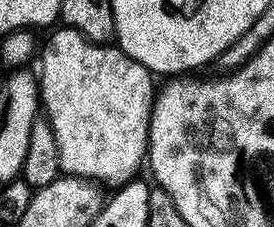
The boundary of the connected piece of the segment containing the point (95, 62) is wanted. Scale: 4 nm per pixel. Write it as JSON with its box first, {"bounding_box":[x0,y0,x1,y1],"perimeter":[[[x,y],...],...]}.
{"bounding_box":[39,27,155,187],"perimeter":[[[68,27],[54,28],[53,34],[49,37],[49,42],[44,42],[43,48],[39,53],[39,62],[41,61],[41,81],[39,80],[39,101],[43,106],[43,113],[49,116],[47,121],[48,128],[52,129],[55,135],[55,143],[59,151],[59,159],[61,160],[62,170],[71,177],[85,177],[88,181],[95,181],[102,186],[120,187],[127,181],[134,180],[138,176],[137,168],[142,168],[143,162],[147,157],[149,148],[149,117],[153,114],[153,102],[155,100],[155,88],[153,89],[154,74],[149,72],[147,67],[143,67],[143,63],[139,63],[120,49],[112,44],[97,44],[90,41],[79,30]]]}

